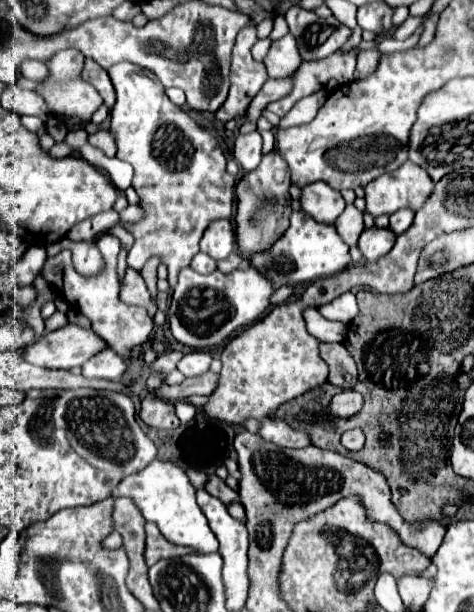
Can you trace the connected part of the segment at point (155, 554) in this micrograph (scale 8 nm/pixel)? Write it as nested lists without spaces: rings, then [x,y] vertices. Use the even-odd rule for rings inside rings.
[[[147,523],[145,525],[145,533],[147,533],[147,541],[145,541],[145,563],[147,567],[151,567],[153,563],[157,563],[159,559],[167,559],[167,557],[177,557],[177,555],[185,555],[191,549],[179,547],[169,543],[157,529],[157,525]]]

